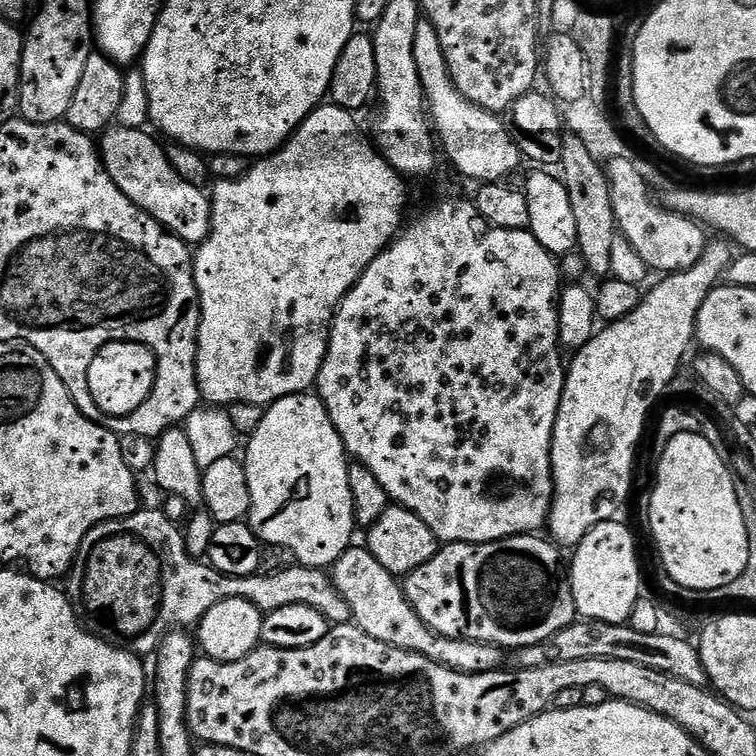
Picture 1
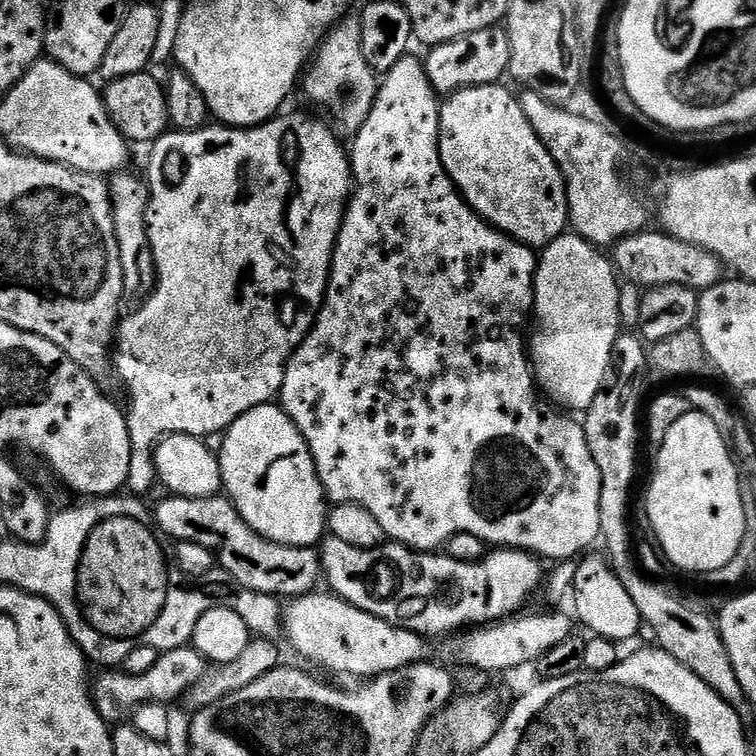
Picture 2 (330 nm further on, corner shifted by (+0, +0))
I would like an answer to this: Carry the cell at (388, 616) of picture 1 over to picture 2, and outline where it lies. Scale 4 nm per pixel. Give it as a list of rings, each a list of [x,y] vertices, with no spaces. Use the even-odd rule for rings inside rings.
[[[220,494],[206,498],[169,495],[167,499],[154,508],[154,520],[160,523],[159,531],[181,544],[194,542],[206,546],[206,550],[216,557],[217,565],[229,572],[242,587],[277,598],[295,598],[317,591],[319,584],[316,583],[321,583],[322,569],[316,548],[286,546],[267,540],[240,517],[240,511],[231,500]]]

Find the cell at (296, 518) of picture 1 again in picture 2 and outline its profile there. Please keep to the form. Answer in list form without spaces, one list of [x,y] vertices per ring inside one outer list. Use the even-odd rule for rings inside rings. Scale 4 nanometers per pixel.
[[[269,402],[241,414],[224,436],[220,478],[227,499],[240,511],[240,517],[267,540],[316,548],[326,536],[330,504],[298,426],[279,403]]]

